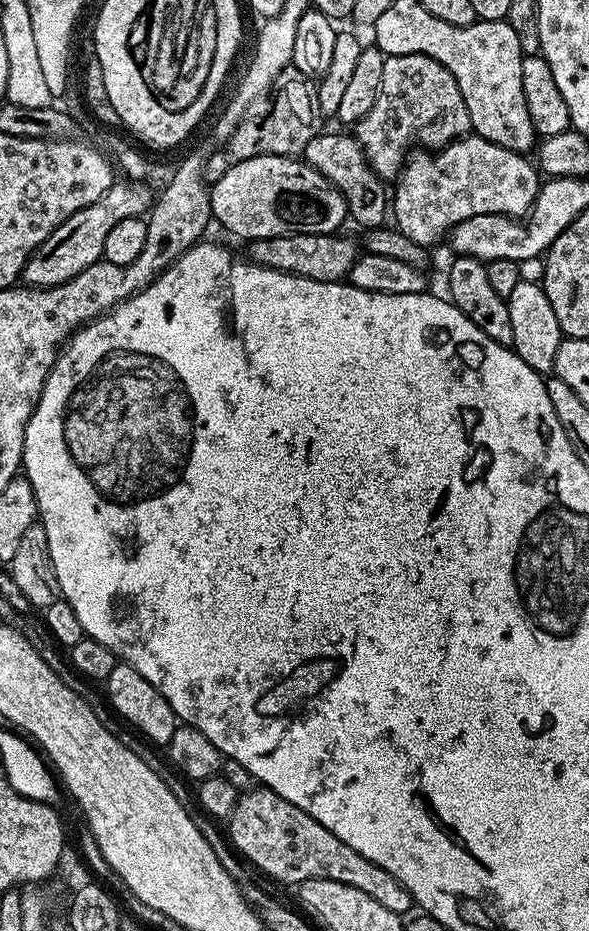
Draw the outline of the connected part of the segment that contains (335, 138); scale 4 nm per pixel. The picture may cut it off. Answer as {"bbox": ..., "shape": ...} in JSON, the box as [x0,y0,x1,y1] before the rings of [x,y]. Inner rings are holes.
{"bbox":[302,131,390,229],"shape":[[[321,131],[319,136],[310,138],[302,159],[311,168],[317,168],[335,188],[339,188],[344,201],[348,203],[351,219],[356,219],[362,229],[379,228],[385,223],[384,215],[387,217],[390,212],[389,189],[388,192],[384,189],[385,181],[372,169],[364,147],[357,142],[355,135]]]}

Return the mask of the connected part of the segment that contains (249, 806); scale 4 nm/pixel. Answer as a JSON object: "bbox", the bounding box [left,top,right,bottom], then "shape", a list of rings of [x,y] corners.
{"bbox":[226,786,413,914],"shape":[[[253,786],[247,791],[241,791],[226,824],[233,846],[254,867],[261,868],[266,875],[284,884],[298,886],[314,878],[346,882],[346,886],[354,886],[354,890],[366,890],[366,894],[386,906],[386,910],[401,914],[413,911],[412,895],[406,886],[402,886],[402,882],[398,882],[398,878],[394,878],[394,874],[390,874],[390,870],[370,862],[370,858],[362,858],[354,846],[346,846],[346,842],[326,830],[322,822],[310,818],[306,810],[298,810],[298,806],[286,802],[286,798],[274,794],[271,788]]]}

